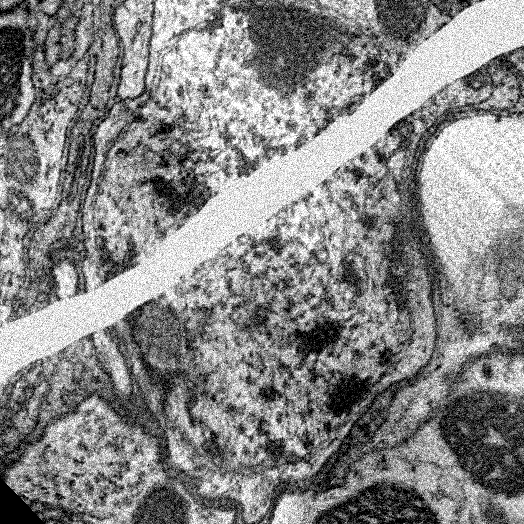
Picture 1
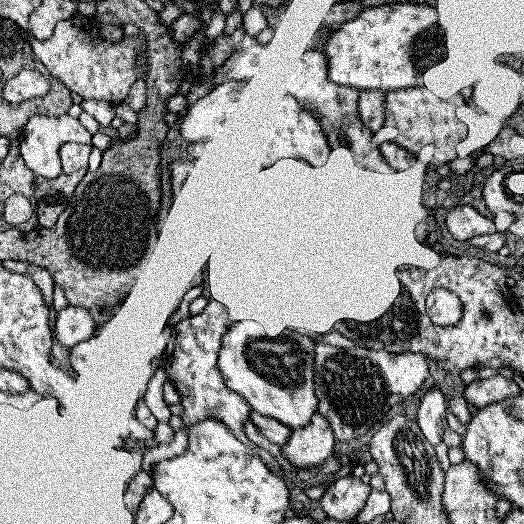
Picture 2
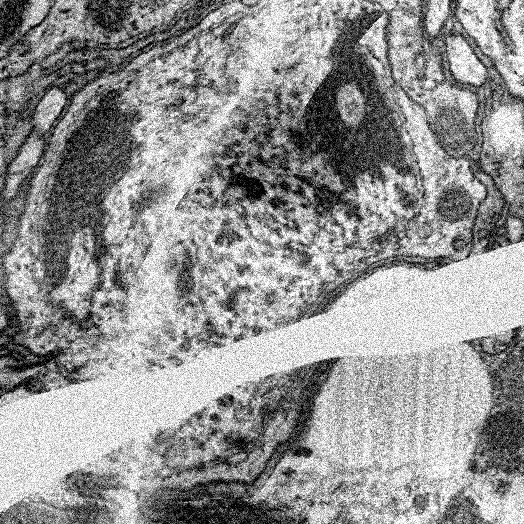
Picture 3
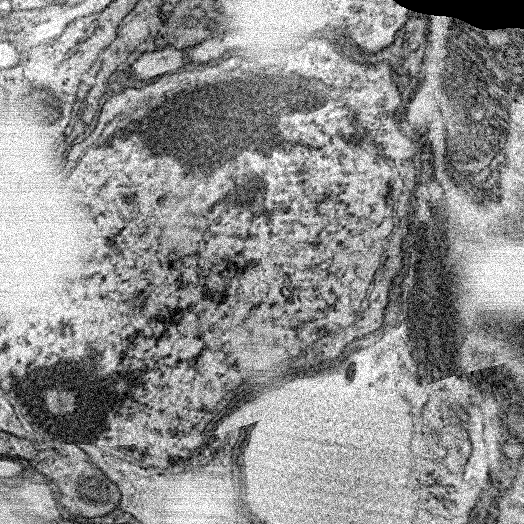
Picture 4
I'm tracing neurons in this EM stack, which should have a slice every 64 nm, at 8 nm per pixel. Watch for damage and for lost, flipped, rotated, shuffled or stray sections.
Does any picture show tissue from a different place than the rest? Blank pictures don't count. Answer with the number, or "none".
2

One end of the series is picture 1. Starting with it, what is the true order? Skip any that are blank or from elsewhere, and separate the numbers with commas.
1, 3, 4

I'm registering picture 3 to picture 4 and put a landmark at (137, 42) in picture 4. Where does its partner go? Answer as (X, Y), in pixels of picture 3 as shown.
(26, 93)

